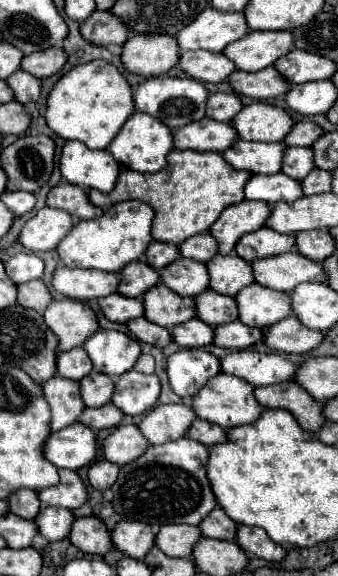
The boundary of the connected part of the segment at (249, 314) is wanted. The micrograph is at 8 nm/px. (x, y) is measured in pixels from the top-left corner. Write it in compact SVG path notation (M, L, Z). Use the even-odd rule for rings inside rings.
M250 284L236 296L240 322L248 326L268 328L282 318L292 314L292 300L286 292L276 292L272 288Z

